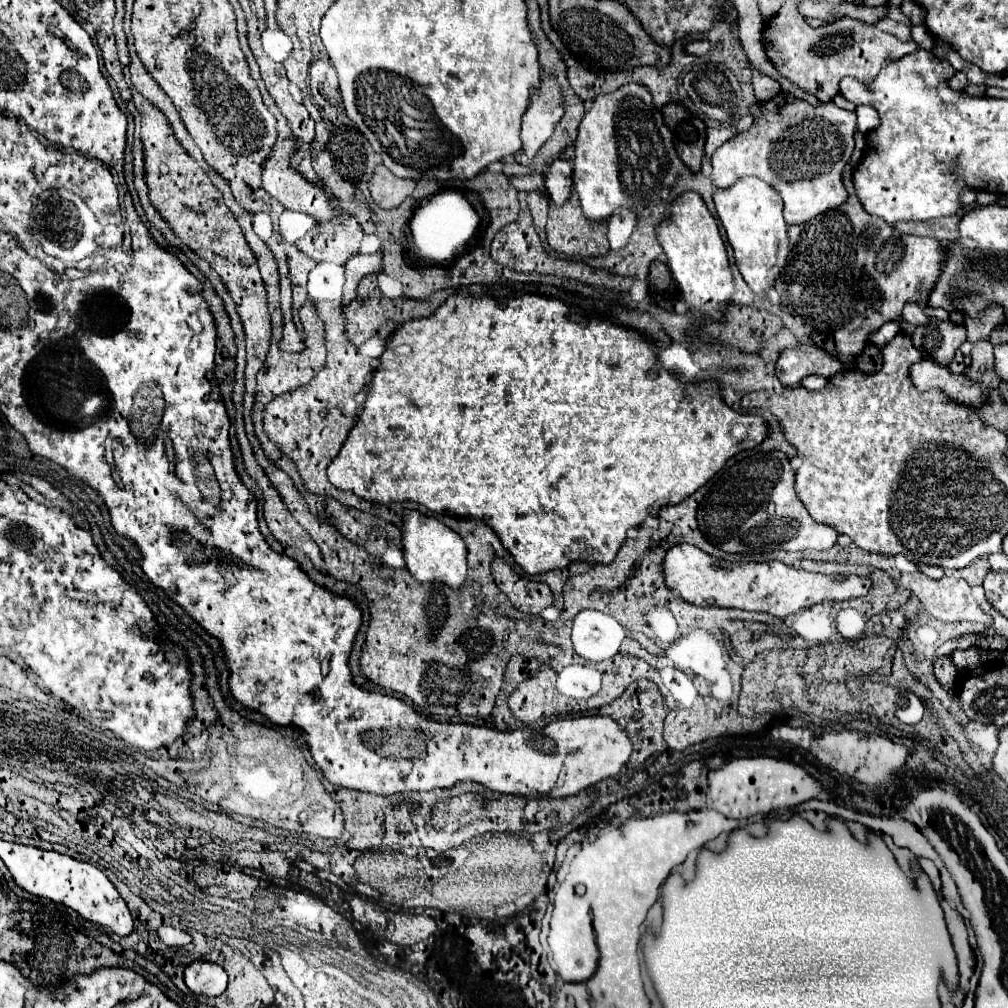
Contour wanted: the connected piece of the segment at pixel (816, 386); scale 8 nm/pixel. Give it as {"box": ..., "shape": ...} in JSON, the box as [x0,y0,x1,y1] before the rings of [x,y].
{"box":[801,376,827,392],"shape":[[[807,376],[807,378],[803,378],[801,382],[803,382],[803,386],[805,386],[807,390],[813,390],[813,392],[823,390],[825,384],[827,384],[827,380],[825,380],[823,376]]]}

